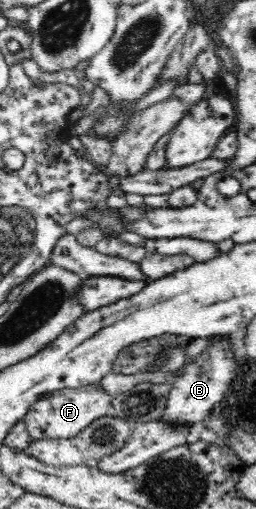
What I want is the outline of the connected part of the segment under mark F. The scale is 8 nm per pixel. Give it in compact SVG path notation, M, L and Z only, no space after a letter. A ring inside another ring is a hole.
M101 383L74 389L64 388L37 399L30 405L23 421L33 440L75 438L83 429L93 424L93 421L111 415L113 399L107 390L103 390Z

